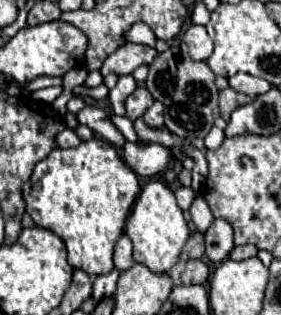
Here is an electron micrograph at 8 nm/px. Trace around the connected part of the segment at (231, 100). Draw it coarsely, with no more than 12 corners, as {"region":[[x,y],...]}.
{"region":[[232,88],[220,92],[220,112],[228,120],[232,110],[248,104],[250,96]]}

